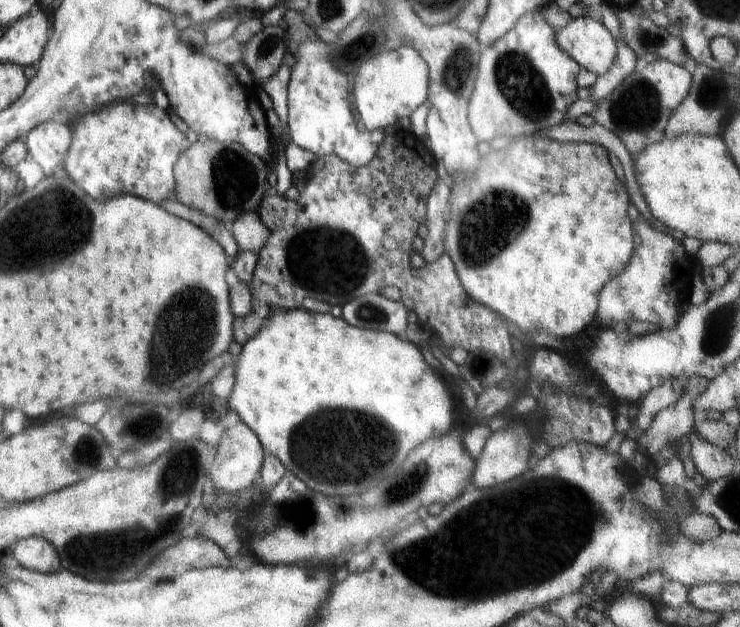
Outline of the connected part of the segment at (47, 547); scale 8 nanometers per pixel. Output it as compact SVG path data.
M30 537L20 540L9 552L18 560L20 566L28 570L55 573L62 569L56 549L43 538Z

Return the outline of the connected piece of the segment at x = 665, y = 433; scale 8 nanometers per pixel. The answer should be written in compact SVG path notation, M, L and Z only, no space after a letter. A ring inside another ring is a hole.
M692 376L685 381L684 398L676 402L676 406L668 406L656 413L652 424L640 436L637 445L646 456L654 457L664 446L682 436L689 436L694 429L692 402L702 394L708 386L706 378Z

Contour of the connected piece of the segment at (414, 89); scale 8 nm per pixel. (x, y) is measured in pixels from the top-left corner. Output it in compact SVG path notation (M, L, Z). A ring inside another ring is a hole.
M409 44L376 54L360 66L354 79L350 79L356 118L364 122L368 132L396 126L400 118L410 116L427 100L429 74L428 64Z

